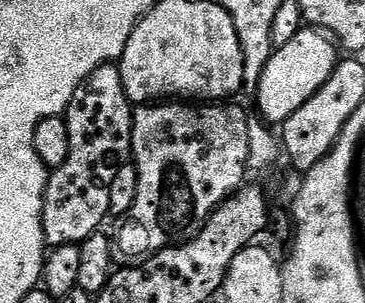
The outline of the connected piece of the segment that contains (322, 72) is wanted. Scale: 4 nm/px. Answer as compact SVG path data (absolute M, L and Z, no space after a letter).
M304 28L296 32L296 36L288 40L288 44L277 47L271 54L256 87L260 110L258 112L261 117L267 123L281 124L288 120L288 116L292 116L292 112L296 112L296 108L308 104L308 100L316 96L316 92L337 68L340 61L337 49L339 50L339 47L317 28Z

